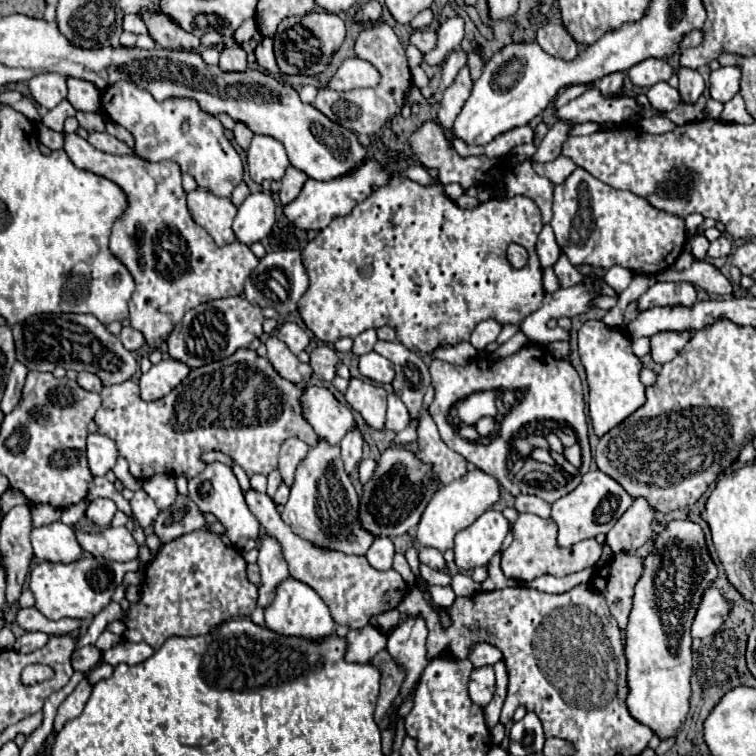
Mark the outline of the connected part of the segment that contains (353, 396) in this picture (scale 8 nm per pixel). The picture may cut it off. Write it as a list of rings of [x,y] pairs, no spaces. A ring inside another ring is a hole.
[[[351,378],[349,390],[345,394],[345,400],[351,404],[353,410],[357,410],[363,420],[373,430],[385,430],[387,420],[387,392],[377,384],[367,384],[363,380]]]

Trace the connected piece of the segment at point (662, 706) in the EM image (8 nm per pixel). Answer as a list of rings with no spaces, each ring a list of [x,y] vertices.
[[[683,522],[683,538],[677,538],[677,532],[669,534],[669,538],[655,538],[651,550],[655,558],[643,558],[643,574],[635,584],[629,622],[623,630],[627,634],[625,656],[629,668],[627,682],[631,686],[627,708],[637,722],[649,726],[659,738],[677,734],[685,722],[691,696],[689,678],[693,673],[691,624],[705,590],[719,576],[707,550],[703,528],[695,522],[691,526],[693,534],[687,534],[689,528]]]

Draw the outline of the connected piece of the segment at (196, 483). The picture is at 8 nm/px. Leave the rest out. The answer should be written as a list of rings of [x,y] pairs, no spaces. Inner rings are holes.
[[[223,462],[207,464],[197,476],[193,476],[189,480],[189,496],[195,498],[197,506],[203,512],[213,514],[213,516],[217,516],[223,522],[223,526],[227,528],[227,536],[229,536],[229,540],[231,540],[231,544],[235,548],[241,548],[247,540],[255,540],[257,538],[257,534],[259,534],[259,522],[251,514],[251,510],[247,508],[243,492],[239,488],[239,482],[237,482],[233,470],[227,464],[223,464]]]

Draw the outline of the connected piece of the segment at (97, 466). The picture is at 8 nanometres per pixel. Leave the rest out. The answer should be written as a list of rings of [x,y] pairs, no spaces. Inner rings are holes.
[[[99,432],[87,436],[87,460],[93,476],[105,476],[115,466],[117,458],[117,444],[111,438]]]

